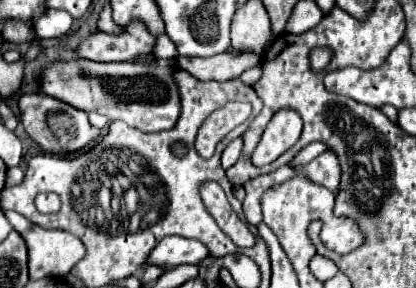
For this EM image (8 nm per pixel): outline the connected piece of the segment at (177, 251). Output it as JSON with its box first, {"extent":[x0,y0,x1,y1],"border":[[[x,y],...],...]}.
{"extent":[147,237,209,267],"border":[[[165,237],[149,255],[147,265],[161,265],[161,267],[177,267],[183,263],[201,263],[209,255],[209,249],[205,243],[197,239],[185,239],[185,237]]]}

